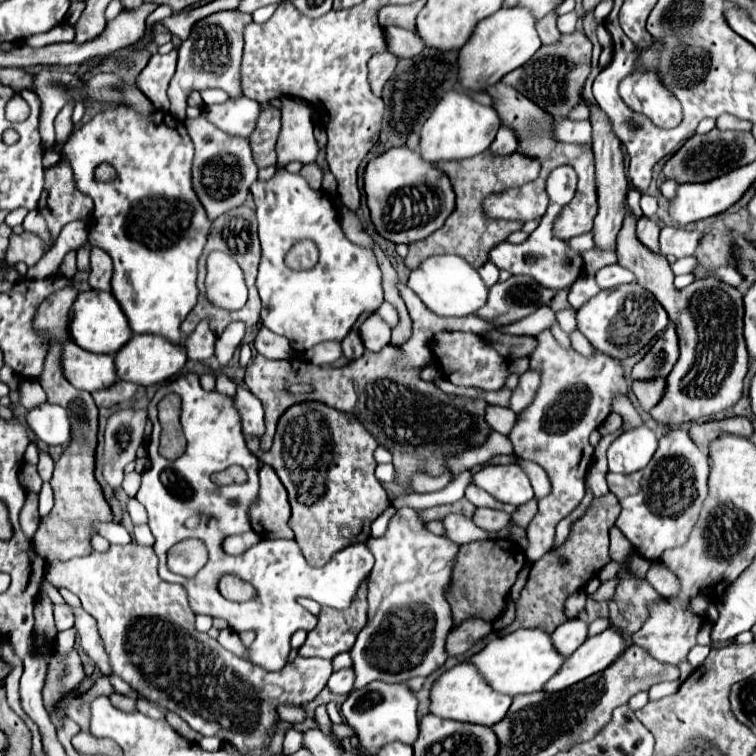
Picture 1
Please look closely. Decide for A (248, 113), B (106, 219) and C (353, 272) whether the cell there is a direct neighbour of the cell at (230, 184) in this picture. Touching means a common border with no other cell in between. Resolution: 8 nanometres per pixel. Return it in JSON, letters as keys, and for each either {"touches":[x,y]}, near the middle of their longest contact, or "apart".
{"A":{"touches":[232,135]},"B":{"touches":[191,181]},"C":{"touches":[250,187]}}

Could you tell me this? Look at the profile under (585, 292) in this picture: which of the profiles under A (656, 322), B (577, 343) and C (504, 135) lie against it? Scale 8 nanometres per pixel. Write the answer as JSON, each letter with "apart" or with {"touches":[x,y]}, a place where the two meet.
{"A":{"touches":[588,299]},"B":"apart","C":"apart"}

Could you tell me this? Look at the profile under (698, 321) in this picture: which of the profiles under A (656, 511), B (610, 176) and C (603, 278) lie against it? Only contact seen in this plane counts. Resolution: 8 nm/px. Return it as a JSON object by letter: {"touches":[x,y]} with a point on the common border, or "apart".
{"A":{"touches":[675,426]},"B":{"touches":[620,227]},"C":{"touches":[627,269]}}

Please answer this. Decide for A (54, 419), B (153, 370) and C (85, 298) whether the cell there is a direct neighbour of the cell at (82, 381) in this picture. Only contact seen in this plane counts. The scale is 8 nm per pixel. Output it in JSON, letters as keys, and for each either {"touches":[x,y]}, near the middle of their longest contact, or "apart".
{"A":"apart","B":{"touches":[114,368]},"C":{"touches":[88,350]}}

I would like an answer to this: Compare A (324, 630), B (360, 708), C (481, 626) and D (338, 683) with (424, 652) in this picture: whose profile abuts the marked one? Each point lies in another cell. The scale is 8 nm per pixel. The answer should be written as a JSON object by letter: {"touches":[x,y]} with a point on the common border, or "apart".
{"A":{"touches":[367,614]},"B":{"touches":[379,679]},"C":{"touches":[446,639]},"D":{"touches":[355,676]}}

